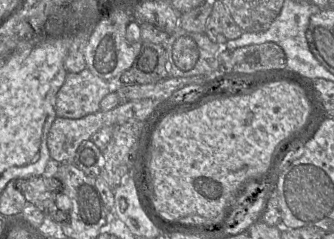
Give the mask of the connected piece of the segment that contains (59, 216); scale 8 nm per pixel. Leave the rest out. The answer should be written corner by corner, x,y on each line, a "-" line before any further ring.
36,176
16,180
16,187
26,201
34,204
47,217
56,223
67,221
68,213
60,210
56,205
56,198
62,192
62,183
56,177

